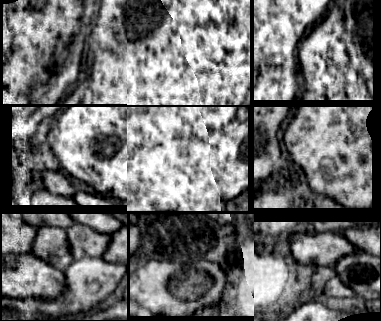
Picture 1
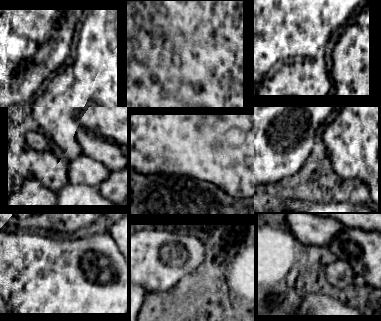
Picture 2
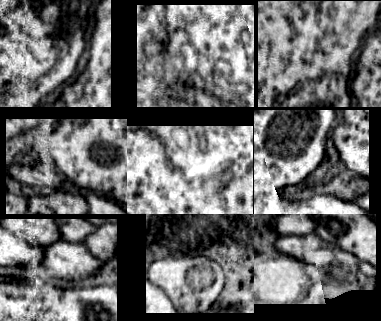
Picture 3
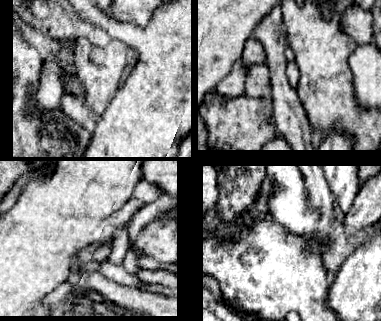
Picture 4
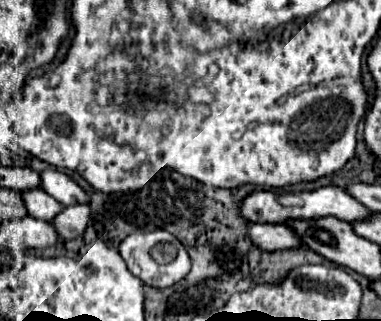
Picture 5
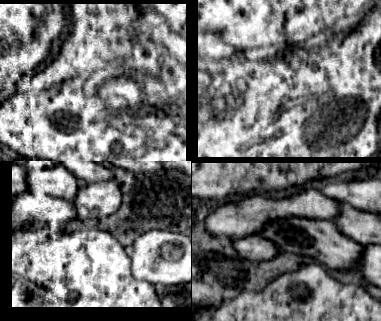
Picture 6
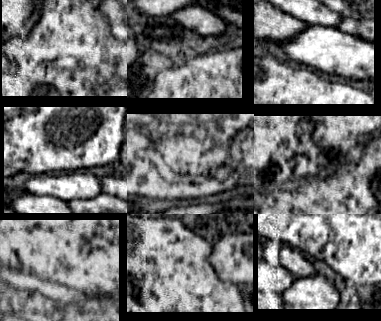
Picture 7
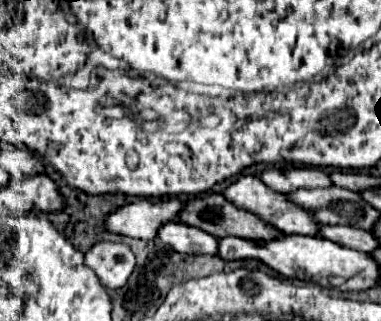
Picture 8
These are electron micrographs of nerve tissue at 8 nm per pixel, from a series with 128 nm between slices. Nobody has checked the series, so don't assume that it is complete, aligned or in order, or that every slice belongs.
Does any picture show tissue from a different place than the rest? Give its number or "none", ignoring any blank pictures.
4

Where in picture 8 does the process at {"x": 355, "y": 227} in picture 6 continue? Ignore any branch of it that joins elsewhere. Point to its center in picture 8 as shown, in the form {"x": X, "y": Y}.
{"x": 250, "y": 193}

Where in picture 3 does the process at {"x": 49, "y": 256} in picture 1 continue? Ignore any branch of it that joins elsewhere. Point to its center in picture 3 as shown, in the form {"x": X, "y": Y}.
{"x": 37, "y": 228}

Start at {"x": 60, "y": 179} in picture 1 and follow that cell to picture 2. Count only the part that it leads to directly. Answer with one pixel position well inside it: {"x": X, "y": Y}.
{"x": 39, "y": 143}

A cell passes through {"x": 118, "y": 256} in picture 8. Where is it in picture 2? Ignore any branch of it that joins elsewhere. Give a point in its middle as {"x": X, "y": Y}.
{"x": 159, "y": 260}

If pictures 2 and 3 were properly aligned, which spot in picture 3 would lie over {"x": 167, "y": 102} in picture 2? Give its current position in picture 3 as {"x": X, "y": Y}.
{"x": 192, "y": 164}

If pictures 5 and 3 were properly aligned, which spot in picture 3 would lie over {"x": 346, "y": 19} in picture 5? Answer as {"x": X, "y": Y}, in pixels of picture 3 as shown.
{"x": 341, "y": 15}

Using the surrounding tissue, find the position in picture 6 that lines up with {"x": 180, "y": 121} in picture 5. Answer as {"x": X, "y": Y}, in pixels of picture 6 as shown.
{"x": 206, "y": 111}

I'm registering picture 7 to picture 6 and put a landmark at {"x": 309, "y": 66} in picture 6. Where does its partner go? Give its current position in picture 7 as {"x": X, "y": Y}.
{"x": 288, "y": 189}

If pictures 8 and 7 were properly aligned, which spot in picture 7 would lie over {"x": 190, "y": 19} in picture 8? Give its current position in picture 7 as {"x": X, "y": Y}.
{"x": 55, "y": 239}

